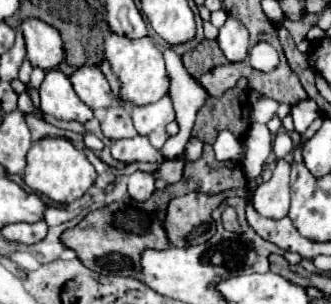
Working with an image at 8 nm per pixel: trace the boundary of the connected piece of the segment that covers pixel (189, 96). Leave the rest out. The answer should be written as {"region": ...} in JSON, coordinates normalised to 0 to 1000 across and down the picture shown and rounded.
{"region":[[[517,158],[492,164],[492,191],[505,211],[505,250],[511,250],[511,322],[535,368],[529,395],[541,408],[535,441],[541,441],[541,507],[547,507],[553,480],[577,454],[589,375],[619,342],[625,296],[583,250],[571,250],[571,237],[547,204],[547,184],[535,184]]]}

